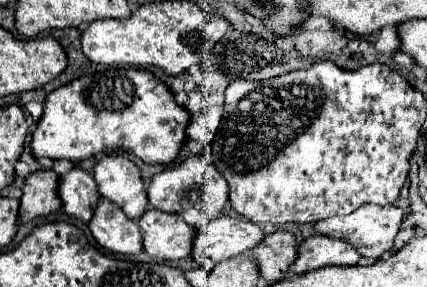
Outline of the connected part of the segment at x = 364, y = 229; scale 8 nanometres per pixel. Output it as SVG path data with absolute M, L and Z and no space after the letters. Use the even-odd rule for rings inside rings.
M363 204L361 208L357 208L351 214L345 216L333 216L333 218L325 218L315 222L315 232L317 234L325 234L331 238L341 238L347 240L363 258L379 258L383 256L387 250L393 248L393 240L401 228L403 222L403 210L397 206L377 206L377 204Z

